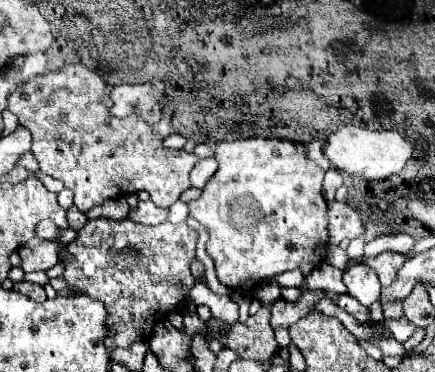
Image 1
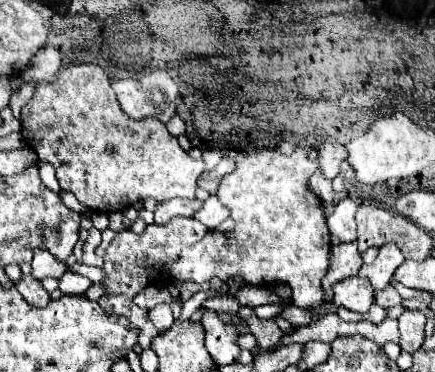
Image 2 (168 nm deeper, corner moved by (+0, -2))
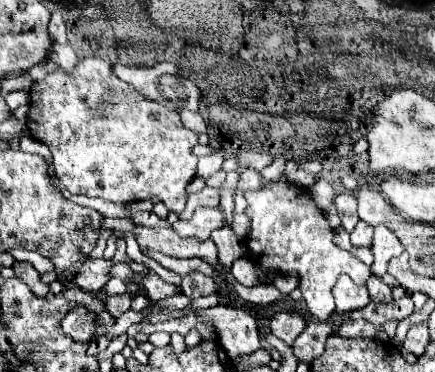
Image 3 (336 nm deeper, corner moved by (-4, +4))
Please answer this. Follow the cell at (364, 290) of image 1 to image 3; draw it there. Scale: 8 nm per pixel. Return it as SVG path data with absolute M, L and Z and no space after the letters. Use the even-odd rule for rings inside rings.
M339 277L339 281L333 287L333 295L335 295L335 309L339 313L351 311L351 309L361 309L371 301L367 287L355 285L351 281L351 277Z

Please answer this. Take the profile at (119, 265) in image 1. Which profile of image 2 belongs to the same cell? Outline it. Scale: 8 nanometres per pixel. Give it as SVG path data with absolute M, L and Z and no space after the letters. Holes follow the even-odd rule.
M175 217L167 225L149 225L143 235L137 235L137 233L125 229L107 247L105 265L103 265L103 271L107 273L107 279L103 283L105 285L105 295L99 299L99 305L107 313L119 313L119 315L131 319L131 323L135 323L135 327L139 327L137 343L141 345L141 349L147 349L151 345L153 337L159 335L159 331L151 323L147 311L139 309L133 303L133 297L141 289L145 289L149 283L151 285L161 283L165 287L171 259L175 259L175 255L179 255L185 247L191 247L193 243L201 241L207 235L207 231L209 229L193 217Z

